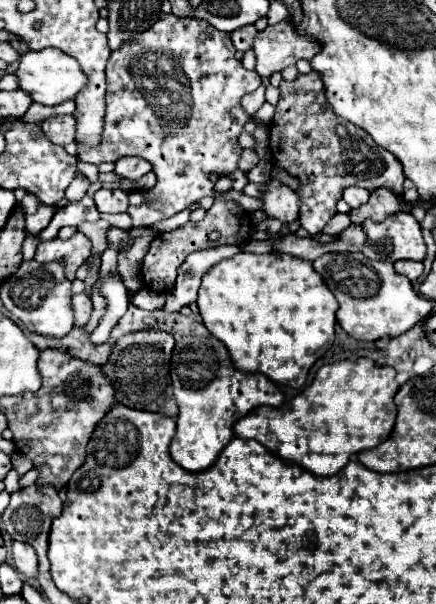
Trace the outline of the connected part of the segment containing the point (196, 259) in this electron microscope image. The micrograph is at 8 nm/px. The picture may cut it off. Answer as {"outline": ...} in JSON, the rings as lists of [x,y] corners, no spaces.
{"outline":[[[218,246],[210,250],[200,250],[194,252],[186,258],[182,268],[178,270],[178,280],[174,290],[166,296],[166,304],[162,310],[168,312],[178,312],[182,306],[188,306],[190,302],[196,302],[198,298],[198,288],[200,288],[200,278],[208,272],[210,266],[218,264],[224,258],[232,258],[238,254],[238,246]]]}

